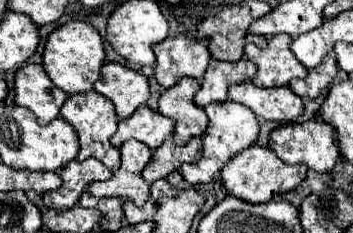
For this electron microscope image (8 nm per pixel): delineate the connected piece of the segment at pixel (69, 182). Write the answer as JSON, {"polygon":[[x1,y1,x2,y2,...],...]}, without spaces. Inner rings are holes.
{"polygon":[[88,158,84,162,70,162,60,178,62,178,62,186,54,192,46,192,44,204,48,204,50,208,56,210,66,210,72,208,74,204,78,204,80,196,86,192,88,184,96,182,96,180,110,180,112,170,108,170,102,162,98,162,96,158]]}

